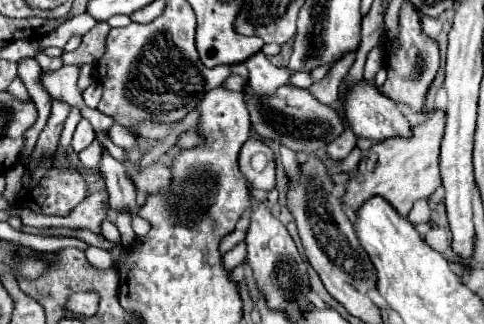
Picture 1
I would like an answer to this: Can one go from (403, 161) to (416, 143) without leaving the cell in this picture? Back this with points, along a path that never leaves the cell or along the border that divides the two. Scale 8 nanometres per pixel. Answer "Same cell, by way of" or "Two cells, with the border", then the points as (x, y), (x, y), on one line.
Same cell, by way of (408, 153)

